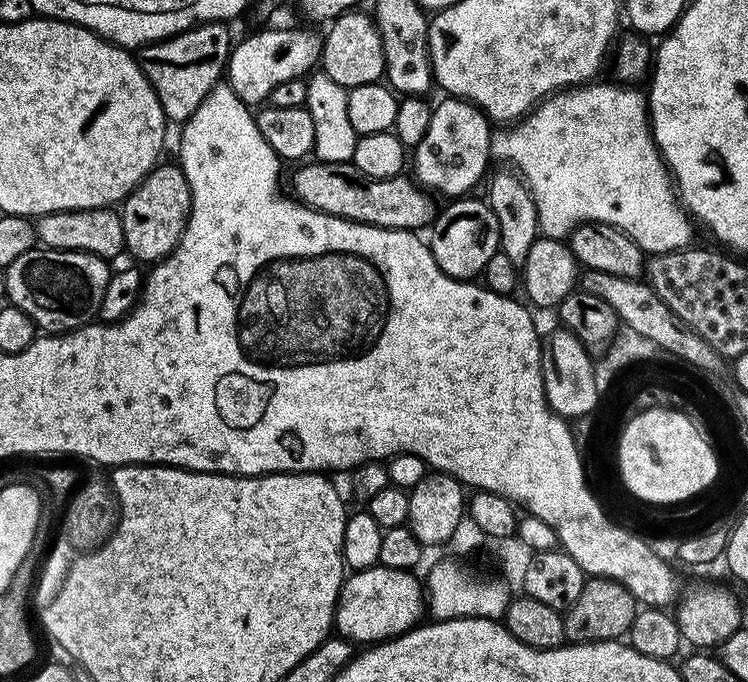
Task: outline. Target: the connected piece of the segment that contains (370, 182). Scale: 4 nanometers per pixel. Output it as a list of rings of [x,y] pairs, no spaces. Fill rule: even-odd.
[[[304,162],[297,168],[300,169],[292,176],[290,192],[307,208],[379,228],[421,230],[420,228],[424,227],[427,229],[435,221],[438,211],[438,204],[432,201],[435,199],[421,188],[415,179],[407,175],[370,178],[362,175],[351,162],[347,164]]]

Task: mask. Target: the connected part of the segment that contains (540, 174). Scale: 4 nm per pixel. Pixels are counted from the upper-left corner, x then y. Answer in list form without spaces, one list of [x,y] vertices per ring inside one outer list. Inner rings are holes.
[[[589,82],[581,84],[579,88],[566,88],[563,92],[553,92],[551,96],[541,100],[523,120],[515,121],[511,126],[497,127],[492,133],[491,159],[493,161],[505,160],[508,163],[505,165],[511,166],[522,177],[524,183],[531,190],[536,203],[541,233],[549,240],[564,240],[571,237],[573,230],[580,224],[609,224],[626,233],[645,254],[676,252],[679,248],[689,247],[693,243],[692,228],[694,229],[694,224],[684,205],[680,203],[672,174],[664,165],[664,160],[660,157],[660,152],[652,141],[652,130],[648,119],[648,101],[645,93],[639,87],[625,86],[619,82],[600,83]]]

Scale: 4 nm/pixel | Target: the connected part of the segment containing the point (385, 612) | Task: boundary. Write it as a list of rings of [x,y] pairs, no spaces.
[[[377,566],[374,568],[361,568],[353,571],[345,579],[340,587],[340,601],[336,603],[336,619],[334,628],[341,637],[355,642],[360,646],[371,646],[377,642],[395,640],[403,632],[410,631],[417,627],[426,616],[426,588],[416,576],[411,576],[408,572],[403,572],[403,567],[385,568]]]

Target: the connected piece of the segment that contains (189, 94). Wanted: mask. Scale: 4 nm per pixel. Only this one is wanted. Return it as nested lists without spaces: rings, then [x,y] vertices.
[[[200,22],[168,40],[146,44],[139,49],[140,68],[158,94],[165,121],[187,122],[212,93],[213,86],[221,83],[228,67],[228,56],[234,47],[228,28],[224,22]]]

